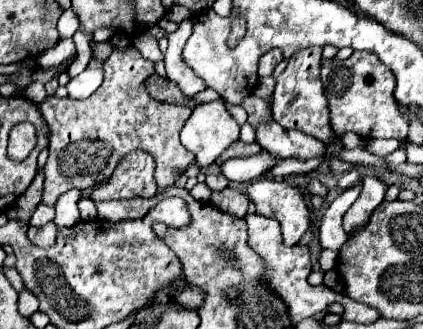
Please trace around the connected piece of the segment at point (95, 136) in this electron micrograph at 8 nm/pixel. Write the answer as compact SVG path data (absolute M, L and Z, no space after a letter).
M130 45L122 51L114 49L112 55L104 61L104 83L96 93L92 93L84 101L76 101L76 99L70 99L70 97L66 97L66 99L50 97L40 105L42 115L48 121L50 131L52 131L50 145L48 145L50 155L48 155L48 161L44 165L46 181L44 181L42 203L54 205L56 199L70 189L80 189L82 191L82 189L96 187L98 183L110 179L118 161L132 149L144 149L154 157L154 161L156 161L156 183L158 183L160 189L166 189L166 187L174 185L174 181L178 179L176 169L184 169L194 161L194 155L178 139L180 129L188 121L192 109L188 109L188 107L178 109L176 105L166 105L166 103L160 103L160 101L152 99L148 95L144 83L154 73L156 73L154 63L146 61L134 45Z

